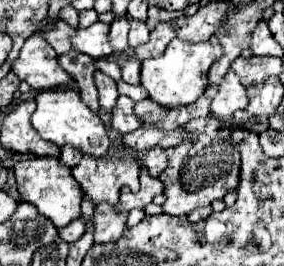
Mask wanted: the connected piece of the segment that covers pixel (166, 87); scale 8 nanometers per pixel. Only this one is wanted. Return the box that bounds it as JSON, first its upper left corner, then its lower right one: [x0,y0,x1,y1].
[141,37,223,109]

